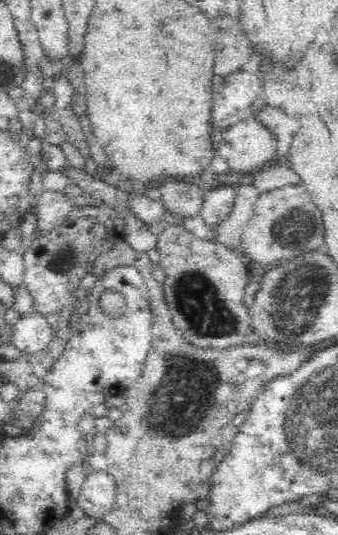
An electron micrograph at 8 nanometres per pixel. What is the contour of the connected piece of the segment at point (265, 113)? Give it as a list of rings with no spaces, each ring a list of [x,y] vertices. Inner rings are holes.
[[[265,105],[261,110],[255,112],[256,118],[265,126],[275,137],[277,137],[277,155],[280,158],[279,166],[290,164],[284,155],[288,152],[289,145],[297,137],[297,119],[285,113],[279,107]]]

